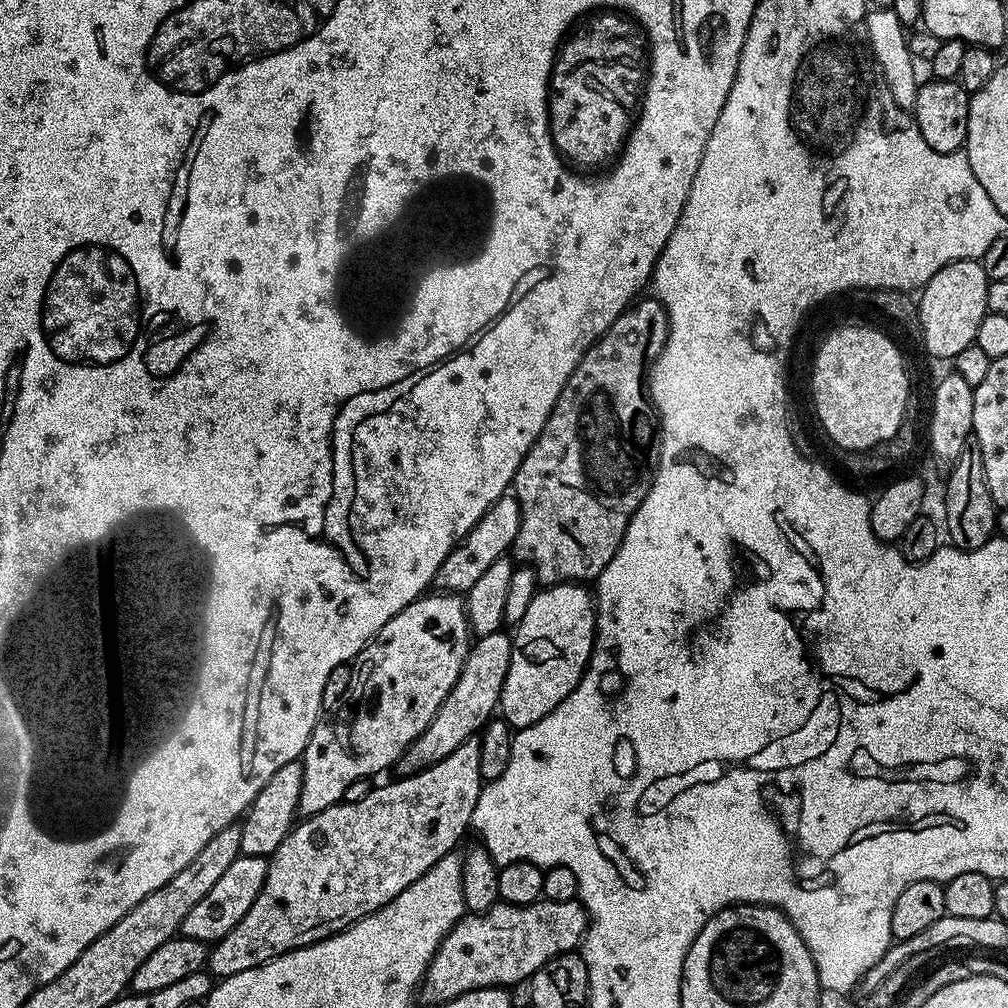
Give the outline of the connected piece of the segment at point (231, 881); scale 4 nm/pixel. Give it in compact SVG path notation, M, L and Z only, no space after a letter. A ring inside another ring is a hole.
M240 855L234 862L230 862L226 874L222 874L222 878L214 882L210 894L206 894L206 898L202 898L202 902L198 902L198 906L194 906L194 910L190 910L186 918L182 918L179 935L205 942L222 939L226 933L234 930L234 926L238 926L238 922L242 922L242 918L246 918L246 912L254 906L266 882L267 873L268 860L262 856Z

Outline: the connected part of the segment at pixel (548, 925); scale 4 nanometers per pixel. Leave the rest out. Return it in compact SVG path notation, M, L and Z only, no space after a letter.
M539 899L533 904L496 903L483 914L468 914L444 935L424 972L422 992L430 1003L443 1006L446 1001L458 998L470 990L513 986L519 980L527 981L546 962L581 947L588 926L588 912L579 899L566 902Z

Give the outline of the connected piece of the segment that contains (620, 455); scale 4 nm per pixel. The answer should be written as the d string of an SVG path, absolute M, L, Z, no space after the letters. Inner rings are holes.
M655 298L644 299L637 299L625 308L578 362L542 434L516 471L514 495L520 504L520 529L511 551L516 552L515 559L521 565L534 569L541 585L595 581L606 562L614 558L629 518L652 485L652 475L660 461L660 446L658 424L646 395L644 355L651 340L656 346L667 342L668 309Z

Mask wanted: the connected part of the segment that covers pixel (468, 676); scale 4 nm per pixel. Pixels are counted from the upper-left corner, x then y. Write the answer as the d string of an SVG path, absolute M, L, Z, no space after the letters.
M501 630L481 636L469 648L462 674L458 674L458 682L454 682L450 694L437 710L430 726L408 747L400 760L398 768L401 773L419 772L431 764L442 762L442 758L454 754L462 742L473 739L493 719L500 703L502 686L506 682L506 670L510 670L512 636L506 633L507 631Z

